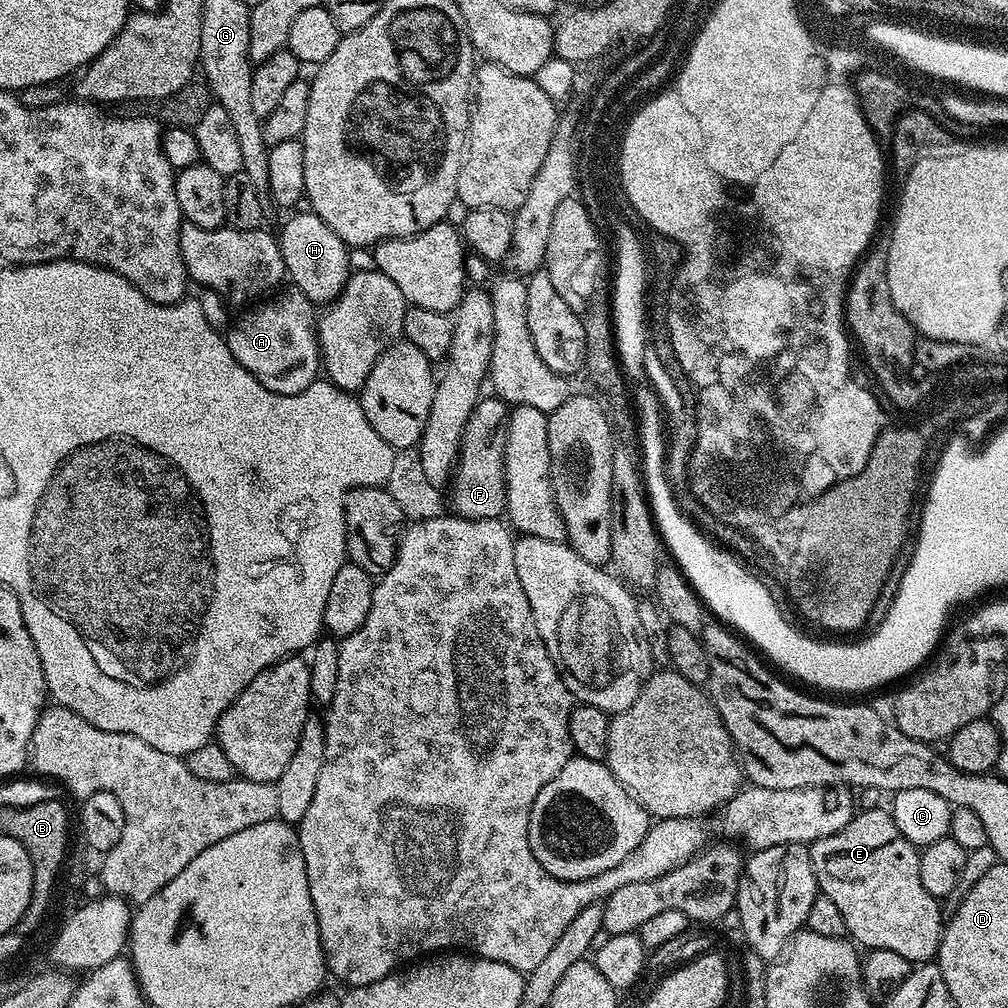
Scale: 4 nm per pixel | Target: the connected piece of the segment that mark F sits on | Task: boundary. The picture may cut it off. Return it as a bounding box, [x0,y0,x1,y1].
[450,396,509,520]

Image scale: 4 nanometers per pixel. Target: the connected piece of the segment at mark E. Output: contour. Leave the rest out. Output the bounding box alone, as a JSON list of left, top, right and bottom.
[810,807,942,965]

